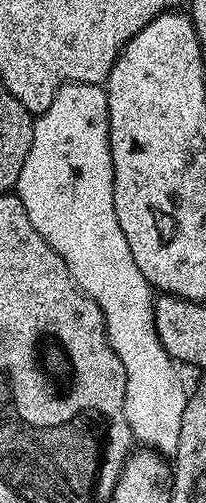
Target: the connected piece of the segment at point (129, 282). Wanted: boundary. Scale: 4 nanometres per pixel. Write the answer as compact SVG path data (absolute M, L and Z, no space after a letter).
M67 82L56 92L52 104L42 114L37 115L34 123L34 135L32 136L32 148L28 148L28 156L24 160L24 168L20 168L20 180L16 187L19 200L24 204L24 212L28 212L28 220L32 220L32 228L44 236L48 245L64 260L72 280L78 285L78 289L85 292L92 301L100 308L104 316L106 325L106 339L120 358L120 364L124 366L124 416L128 416L128 428L134 433L135 439L143 447L149 448L155 454L163 456L173 456L176 448L180 444L180 420L184 420L184 408L188 397L188 386L182 383L182 378L178 375L179 367L173 358L168 356L168 352L160 344L160 338L156 332L154 323L154 299L155 291L148 280L144 280L144 272L136 268L136 260L132 260L132 248L128 248L128 240L124 240L124 232L120 228L120 220L116 220L116 204L114 203L114 169L112 168L112 152L110 151L110 117L108 116L108 96L105 85L96 82Z

